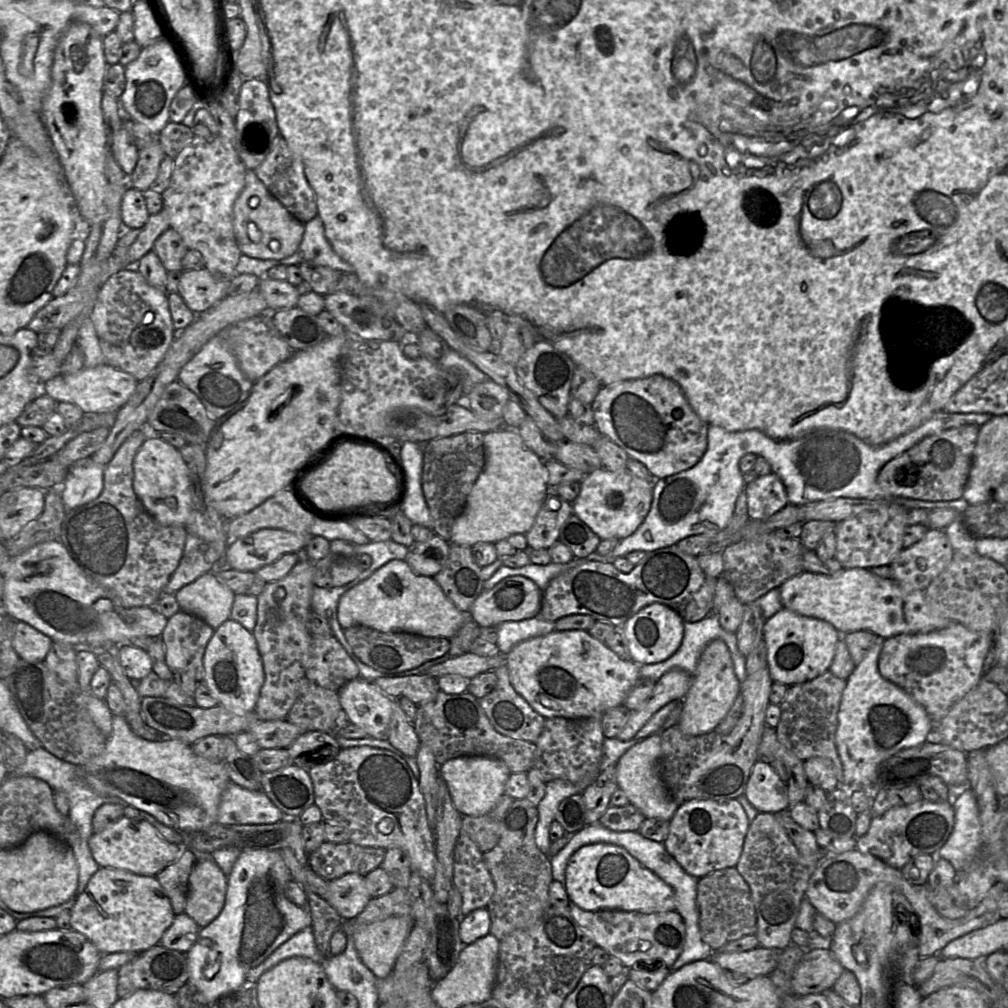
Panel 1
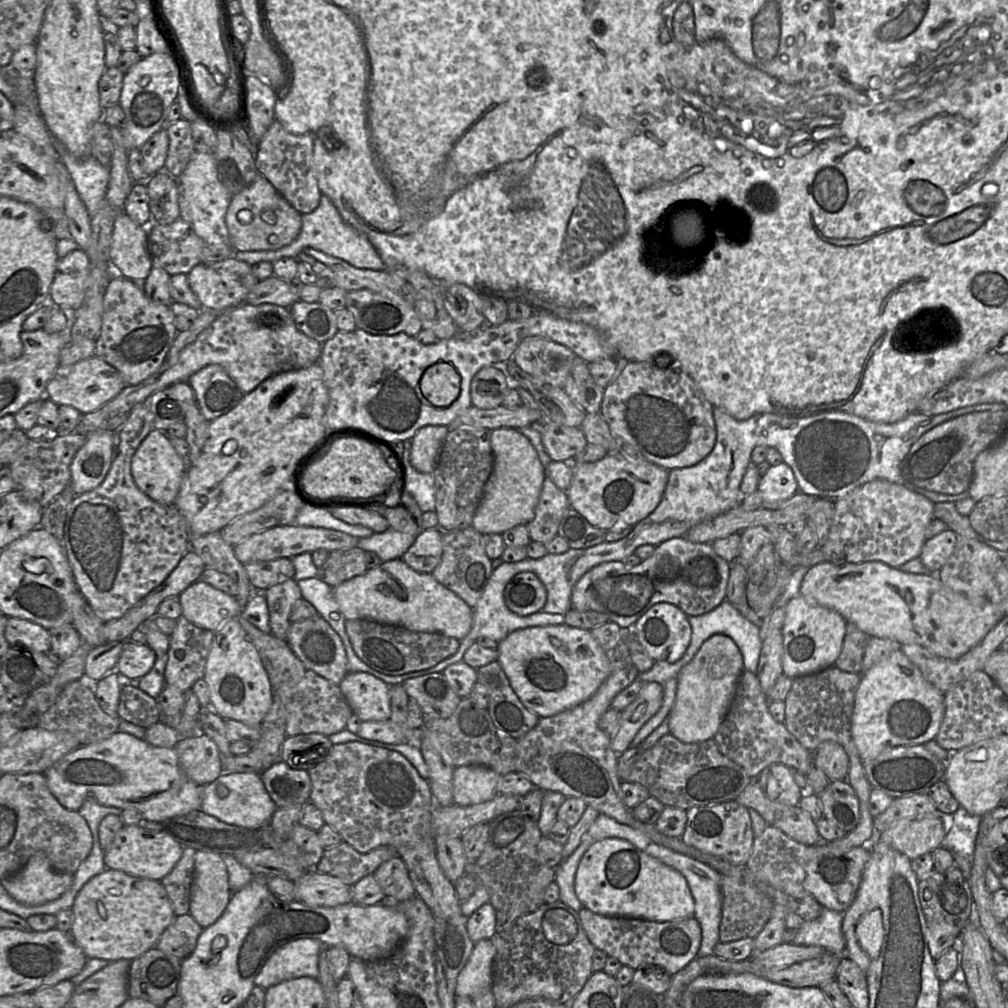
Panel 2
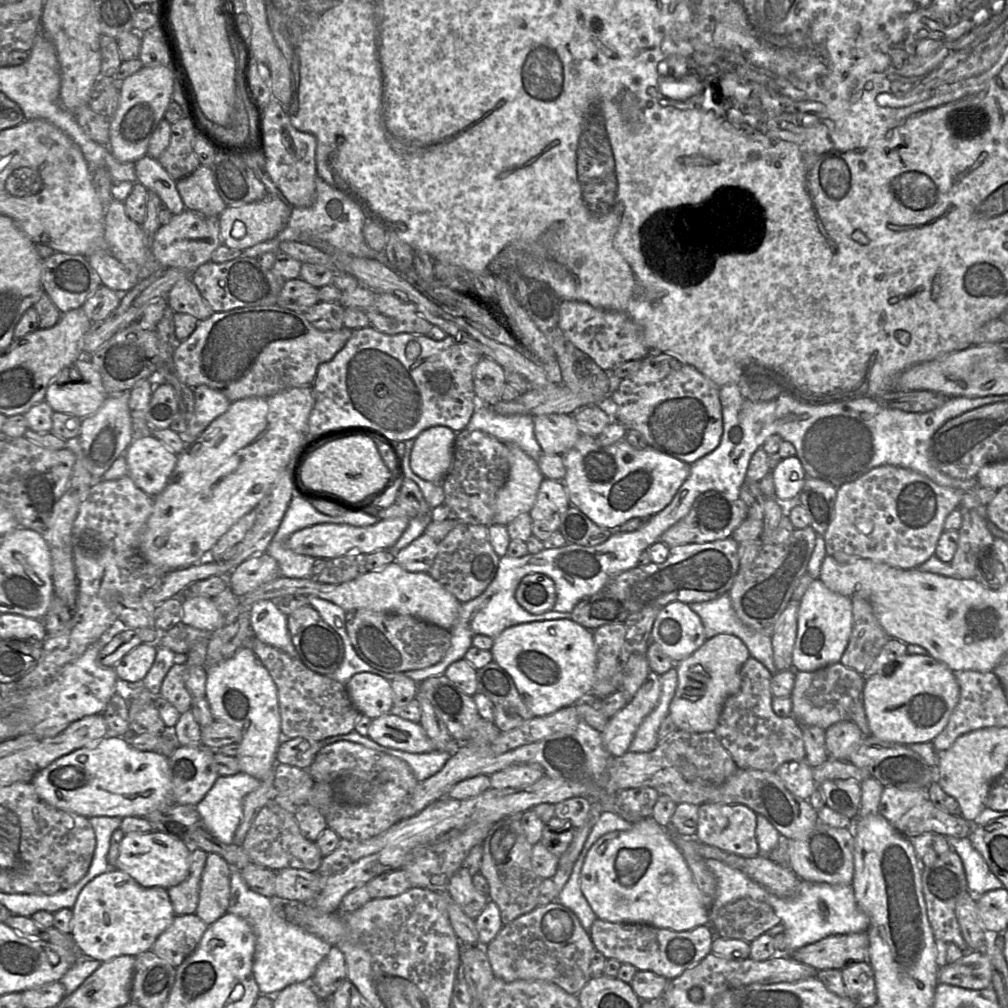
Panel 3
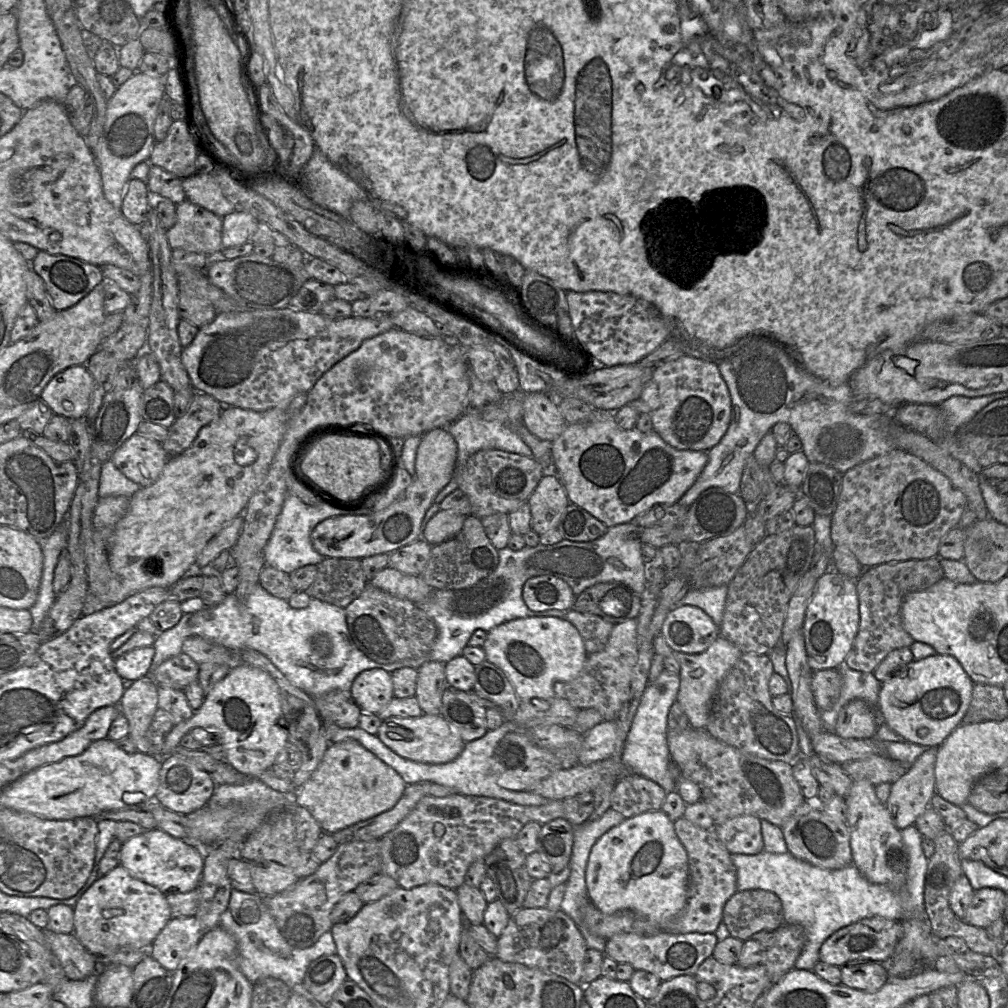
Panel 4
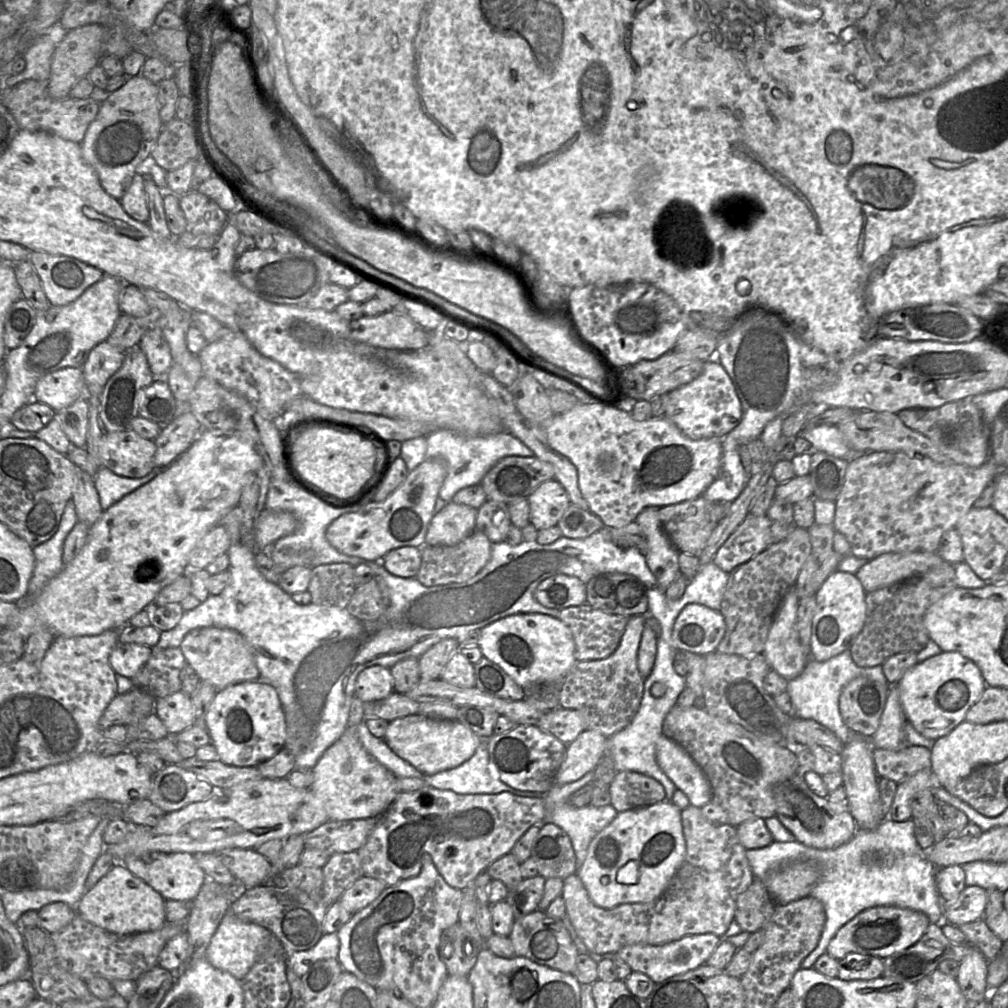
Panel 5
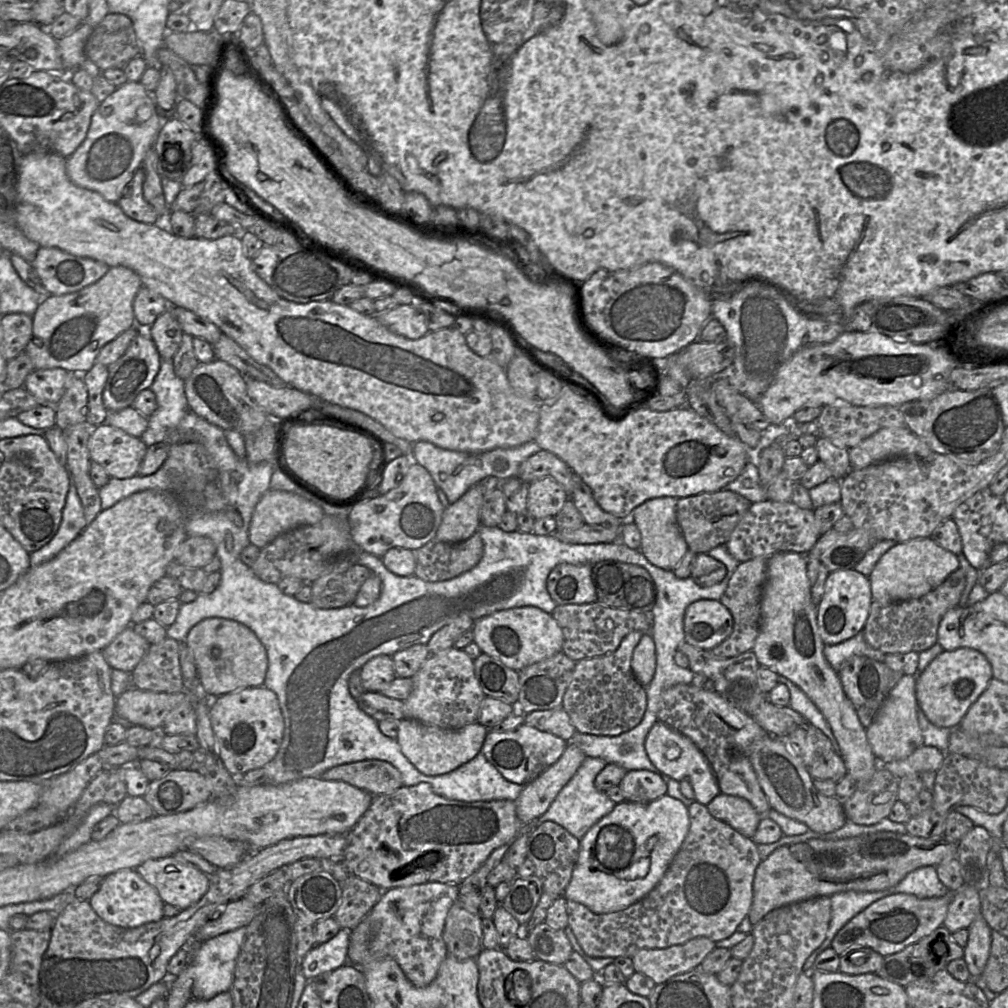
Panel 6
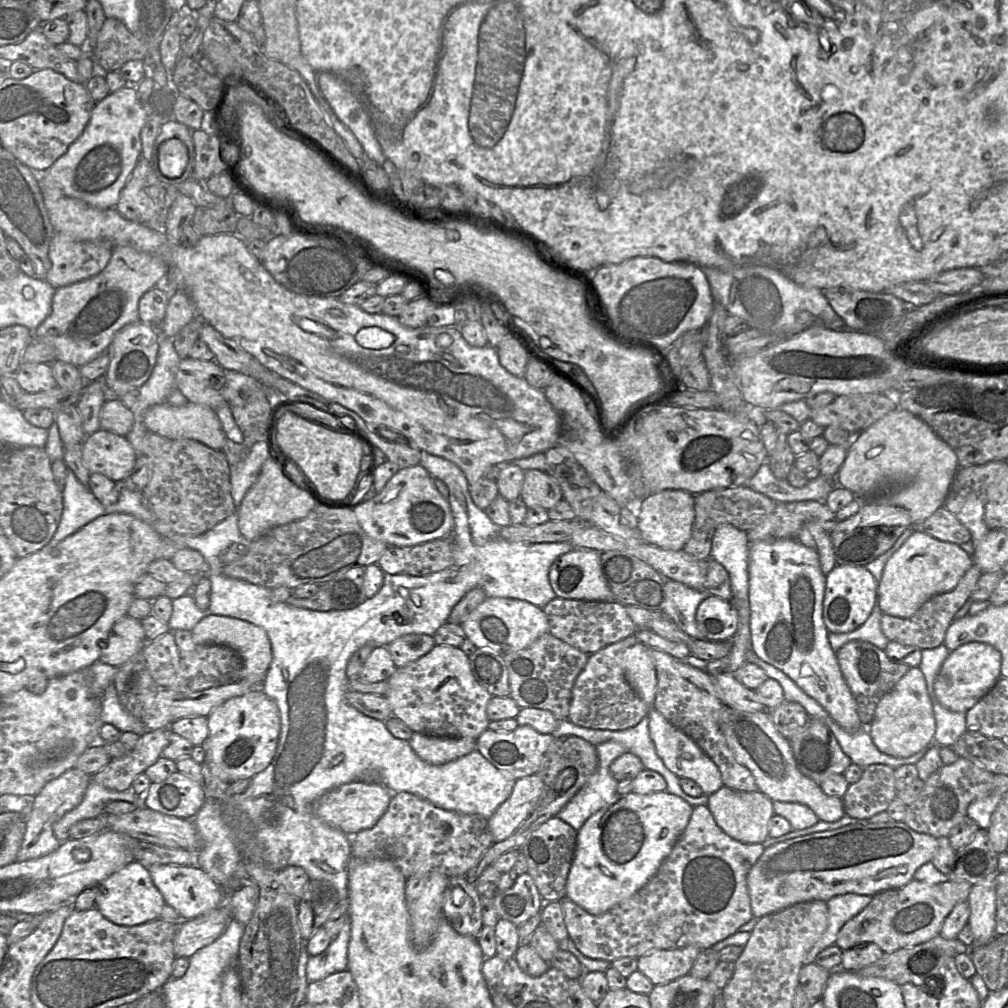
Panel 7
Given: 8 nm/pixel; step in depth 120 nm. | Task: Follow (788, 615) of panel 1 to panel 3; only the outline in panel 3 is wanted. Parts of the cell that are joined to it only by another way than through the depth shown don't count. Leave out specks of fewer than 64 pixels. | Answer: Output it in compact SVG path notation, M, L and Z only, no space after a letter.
M814 579L800 600L797 636L792 654L796 672L813 672L840 662L852 632L851 597L831 591Z

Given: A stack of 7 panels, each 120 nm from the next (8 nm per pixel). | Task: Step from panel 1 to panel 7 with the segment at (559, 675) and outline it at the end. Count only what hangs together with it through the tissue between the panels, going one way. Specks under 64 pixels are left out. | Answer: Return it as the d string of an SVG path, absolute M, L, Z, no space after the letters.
M486 597L460 625L464 629L466 637L477 648L491 649L500 655L524 649L549 632L548 619L541 608L525 600L503 597Z

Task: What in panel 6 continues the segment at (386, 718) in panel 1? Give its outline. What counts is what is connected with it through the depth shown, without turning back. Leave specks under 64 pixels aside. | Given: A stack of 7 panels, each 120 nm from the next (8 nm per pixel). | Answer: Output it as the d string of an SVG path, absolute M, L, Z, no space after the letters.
M379 655L372 658L360 669L360 677L365 691L381 692L396 677L392 656Z

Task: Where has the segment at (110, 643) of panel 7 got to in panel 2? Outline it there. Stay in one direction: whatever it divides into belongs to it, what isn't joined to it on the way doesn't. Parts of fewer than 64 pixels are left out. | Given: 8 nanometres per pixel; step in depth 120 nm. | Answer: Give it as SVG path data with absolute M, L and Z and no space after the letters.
M128 640L122 645L116 671L121 677L140 679L151 670L156 659L155 652L148 645Z

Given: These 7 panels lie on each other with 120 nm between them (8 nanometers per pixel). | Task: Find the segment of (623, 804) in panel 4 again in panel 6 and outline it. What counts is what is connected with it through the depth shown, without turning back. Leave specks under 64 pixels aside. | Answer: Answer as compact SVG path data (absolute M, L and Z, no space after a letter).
M629 770L619 783L625 801L646 803L667 793L667 785L656 773L648 770Z

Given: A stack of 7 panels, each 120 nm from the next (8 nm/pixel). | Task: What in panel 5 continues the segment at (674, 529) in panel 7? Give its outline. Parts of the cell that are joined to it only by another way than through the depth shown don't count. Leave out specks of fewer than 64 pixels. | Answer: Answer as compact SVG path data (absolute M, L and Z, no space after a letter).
M649 506L643 509L635 522L644 531L649 551L646 562L655 575L659 587L666 591L679 572L679 552L666 535L659 517L662 507Z

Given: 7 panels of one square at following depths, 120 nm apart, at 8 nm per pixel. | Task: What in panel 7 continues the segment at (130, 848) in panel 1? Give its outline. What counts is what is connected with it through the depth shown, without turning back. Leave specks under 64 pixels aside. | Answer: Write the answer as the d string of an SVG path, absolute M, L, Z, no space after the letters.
M156 863L147 867L164 901L178 912L182 920L195 918L224 904L219 885L197 865Z

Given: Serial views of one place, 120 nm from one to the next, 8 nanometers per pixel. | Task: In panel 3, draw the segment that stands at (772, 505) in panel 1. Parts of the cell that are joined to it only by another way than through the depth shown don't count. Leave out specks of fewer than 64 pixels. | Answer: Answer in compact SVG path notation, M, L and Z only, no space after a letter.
M795 455L782 459L772 470L772 474L775 486L774 498L782 504L795 502L806 478L799 458Z

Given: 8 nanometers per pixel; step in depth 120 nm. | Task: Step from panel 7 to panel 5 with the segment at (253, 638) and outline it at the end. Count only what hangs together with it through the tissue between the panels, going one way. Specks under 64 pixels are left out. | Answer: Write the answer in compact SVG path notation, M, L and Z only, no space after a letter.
M200 627L189 631L180 644L181 651L189 664L198 674L200 680L211 683L219 691L229 685L257 680L260 677L252 649L244 636L230 628Z

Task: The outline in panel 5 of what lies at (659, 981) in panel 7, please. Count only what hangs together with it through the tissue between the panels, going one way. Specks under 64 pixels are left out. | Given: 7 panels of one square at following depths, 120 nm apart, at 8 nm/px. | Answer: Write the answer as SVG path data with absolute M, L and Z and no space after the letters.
M711 933L688 935L663 945L629 945L618 951L617 957L624 960L632 971L646 974L655 982L655 984L657 984L668 978L684 974L706 964L707 960L721 941L722 937L718 937Z

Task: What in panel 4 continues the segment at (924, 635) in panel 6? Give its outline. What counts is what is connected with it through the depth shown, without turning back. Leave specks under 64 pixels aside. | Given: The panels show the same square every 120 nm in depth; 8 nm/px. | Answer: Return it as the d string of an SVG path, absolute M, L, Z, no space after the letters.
M938 556L927 559L910 559L865 568L856 580L859 601L859 628L844 662L849 668L861 672L873 672L892 650L909 648L915 640L903 628L901 605L906 595L924 590L944 578Z

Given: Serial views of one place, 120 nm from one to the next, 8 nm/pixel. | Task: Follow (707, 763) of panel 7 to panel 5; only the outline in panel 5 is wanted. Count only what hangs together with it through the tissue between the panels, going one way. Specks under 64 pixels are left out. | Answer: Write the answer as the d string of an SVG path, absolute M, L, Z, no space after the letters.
M664 736L656 743L659 767L685 793L690 805L701 808L712 799L710 782L691 756L676 742Z

